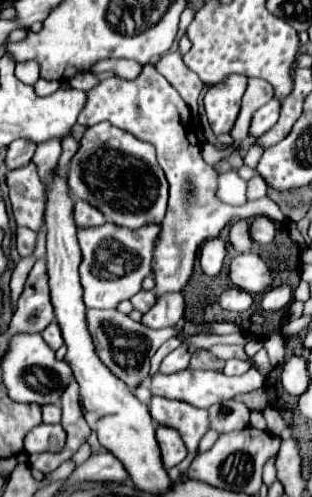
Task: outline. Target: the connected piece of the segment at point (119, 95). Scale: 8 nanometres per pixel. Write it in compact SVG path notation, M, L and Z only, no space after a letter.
M146 64L136 80L108 76L88 92L88 102L78 116L78 124L88 128L104 120L156 148L158 164L162 166L170 184L168 214L162 222L162 234L156 246L156 294L160 296L168 290L182 290L192 274L200 244L216 238L220 230L234 218L232 206L216 202L214 192L218 172L200 156L198 138L190 128L190 108L176 88L162 74L158 74L152 64Z

